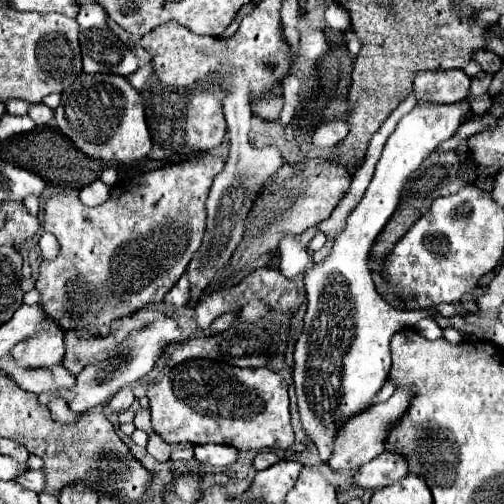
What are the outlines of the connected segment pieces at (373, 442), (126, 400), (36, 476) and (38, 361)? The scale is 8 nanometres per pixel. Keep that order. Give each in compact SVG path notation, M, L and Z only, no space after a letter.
M401 386L395 390L395 394L389 400L367 408L365 412L361 412L359 416L353 416L353 420L343 424L343 432L339 432L339 436L335 436L335 452L331 454L331 460L327 464L333 470L357 470L363 464L367 464L369 460L373 460L375 456L379 456L383 452L387 428L391 424L395 424L399 420L399 416L403 416L403 412L409 408L411 396L413 396L411 386Z
M125 386L125 388L121 388L121 390L113 396L113 400L111 400L111 402L107 402L107 408L119 414L119 412L127 410L127 408L133 404L133 400L135 400L135 396L133 396L131 388L129 388L129 386Z
M29 470L29 472L25 472L23 476L17 476L15 478L15 482L19 484L19 486L23 486L23 488L27 488L27 490L35 490L37 494L41 494L43 492L43 472L41 470Z
M49 326L35 338L19 342L11 350L13 360L23 368L51 368L55 364L61 364L63 354L63 332L55 326Z

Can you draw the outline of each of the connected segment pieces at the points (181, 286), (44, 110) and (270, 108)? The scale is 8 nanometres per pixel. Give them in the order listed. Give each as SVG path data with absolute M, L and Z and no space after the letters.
M183 274L179 278L179 282L175 284L175 288L171 288L167 298L163 298L163 304L167 304L167 306L185 306L187 300L189 300L189 280L187 280L187 274Z
M33 104L29 110L29 116L35 120L37 126L45 126L53 118L53 110L47 108L45 104Z
M281 96L263 98L263 100L253 102L253 114L263 118L263 120L277 120L281 108L283 108L283 98Z

